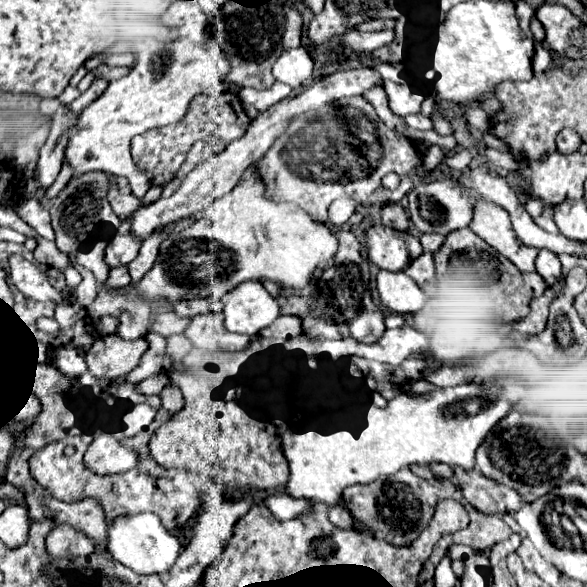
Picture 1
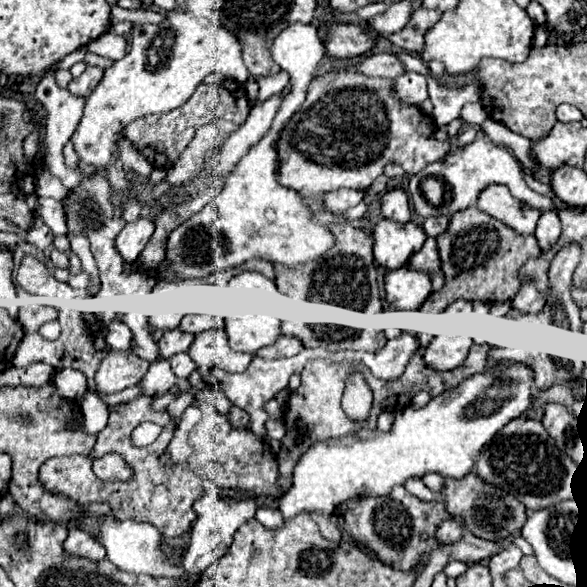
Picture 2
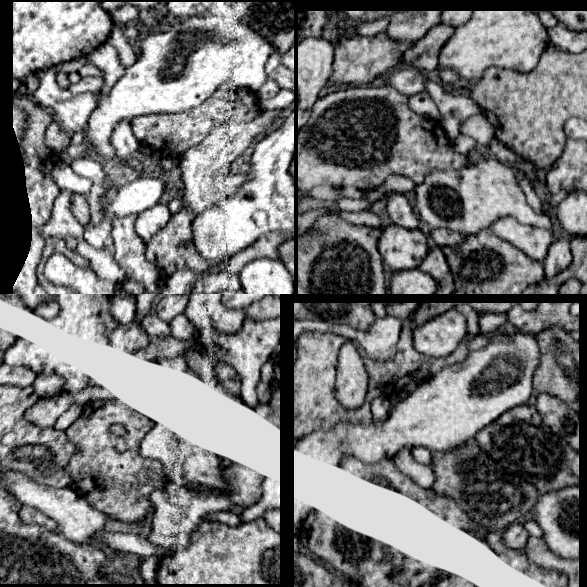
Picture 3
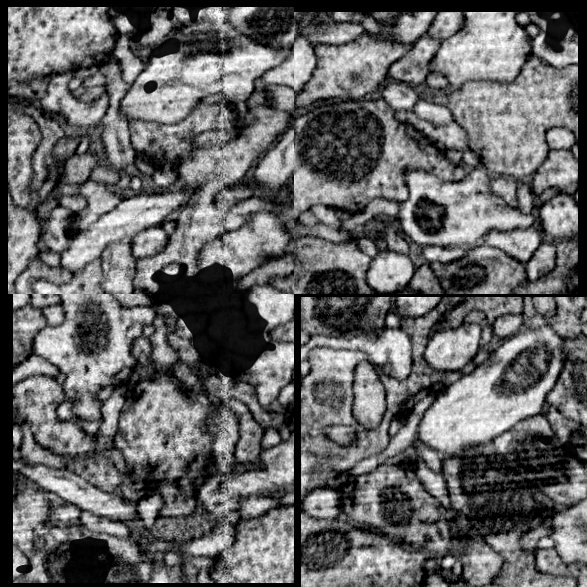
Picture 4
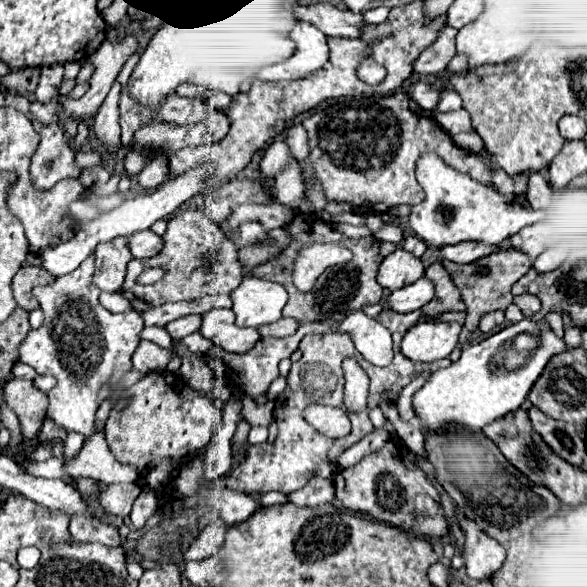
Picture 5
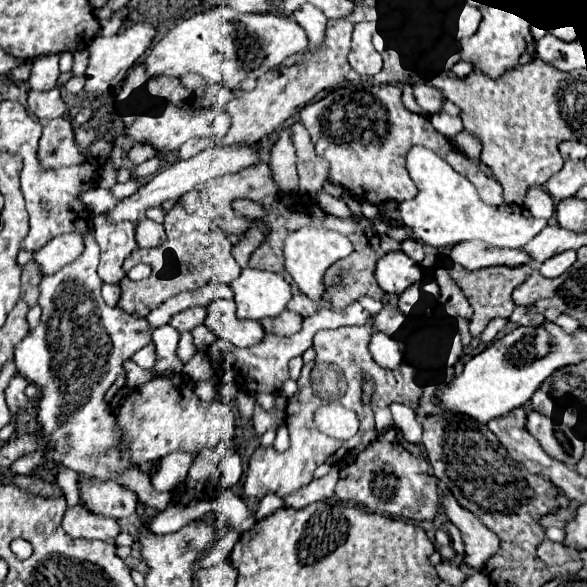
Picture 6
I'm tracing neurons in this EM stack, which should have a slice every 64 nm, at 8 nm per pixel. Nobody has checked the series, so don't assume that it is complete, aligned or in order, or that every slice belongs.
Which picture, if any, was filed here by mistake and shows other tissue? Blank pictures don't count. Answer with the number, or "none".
none

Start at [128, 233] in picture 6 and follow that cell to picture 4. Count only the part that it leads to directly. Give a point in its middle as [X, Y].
[118, 267]

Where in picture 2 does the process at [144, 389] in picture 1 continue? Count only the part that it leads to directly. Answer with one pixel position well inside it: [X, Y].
[161, 404]

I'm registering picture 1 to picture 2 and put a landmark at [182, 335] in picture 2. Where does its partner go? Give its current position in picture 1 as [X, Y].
[180, 317]

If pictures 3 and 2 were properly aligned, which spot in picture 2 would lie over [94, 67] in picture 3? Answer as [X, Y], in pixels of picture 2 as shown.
[94, 58]

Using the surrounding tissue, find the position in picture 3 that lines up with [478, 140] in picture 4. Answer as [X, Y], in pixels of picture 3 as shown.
[496, 130]

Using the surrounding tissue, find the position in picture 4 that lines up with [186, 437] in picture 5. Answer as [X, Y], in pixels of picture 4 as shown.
[195, 438]

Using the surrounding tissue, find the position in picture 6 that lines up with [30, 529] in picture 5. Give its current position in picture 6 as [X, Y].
[24, 521]

